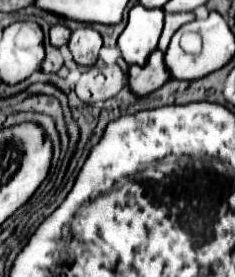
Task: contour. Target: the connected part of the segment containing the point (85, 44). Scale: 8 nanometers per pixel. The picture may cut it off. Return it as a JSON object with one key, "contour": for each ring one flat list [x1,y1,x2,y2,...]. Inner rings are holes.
{"contour":[[80,27,76,31,72,31,70,43,68,43,74,61,78,65,94,65,98,59,98,51,102,47,102,37,98,31,94,31,92,27]]}

